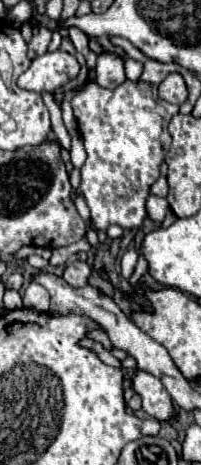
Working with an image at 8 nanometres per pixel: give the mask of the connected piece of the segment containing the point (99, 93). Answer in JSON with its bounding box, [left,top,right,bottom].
[72,80,178,230]

